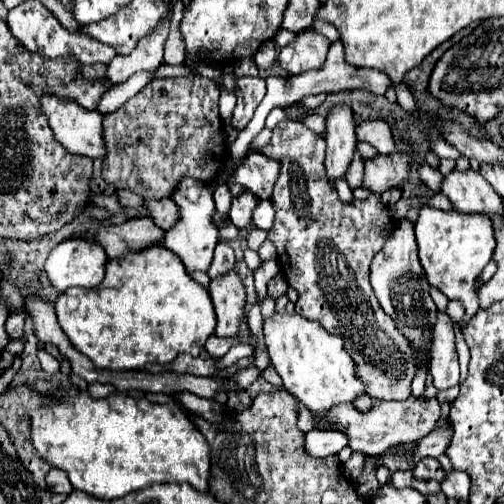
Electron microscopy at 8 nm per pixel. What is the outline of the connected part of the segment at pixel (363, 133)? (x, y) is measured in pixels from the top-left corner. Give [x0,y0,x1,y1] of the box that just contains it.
[357,121,395,153]

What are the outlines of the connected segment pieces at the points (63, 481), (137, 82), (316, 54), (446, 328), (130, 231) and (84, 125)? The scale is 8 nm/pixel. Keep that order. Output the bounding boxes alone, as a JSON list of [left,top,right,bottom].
[[47,469,73,495],[97,71,155,115],[279,29,329,75],[429,311,459,391],[95,219,165,259],[41,97,103,159]]

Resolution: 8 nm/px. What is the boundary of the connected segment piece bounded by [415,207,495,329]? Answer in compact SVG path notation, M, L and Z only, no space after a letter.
M423 207L415 223L415 235L419 245L419 259L425 269L427 281L439 287L449 299L461 299L465 303L465 315L457 323L459 329L463 329L463 325L471 321L473 313L477 313L479 301L475 291L475 279L491 261L495 249L491 219L481 215L463 215L455 209L439 211L433 207Z

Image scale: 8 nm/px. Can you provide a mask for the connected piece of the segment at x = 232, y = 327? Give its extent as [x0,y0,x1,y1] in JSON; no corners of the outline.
[209,269,247,337]

